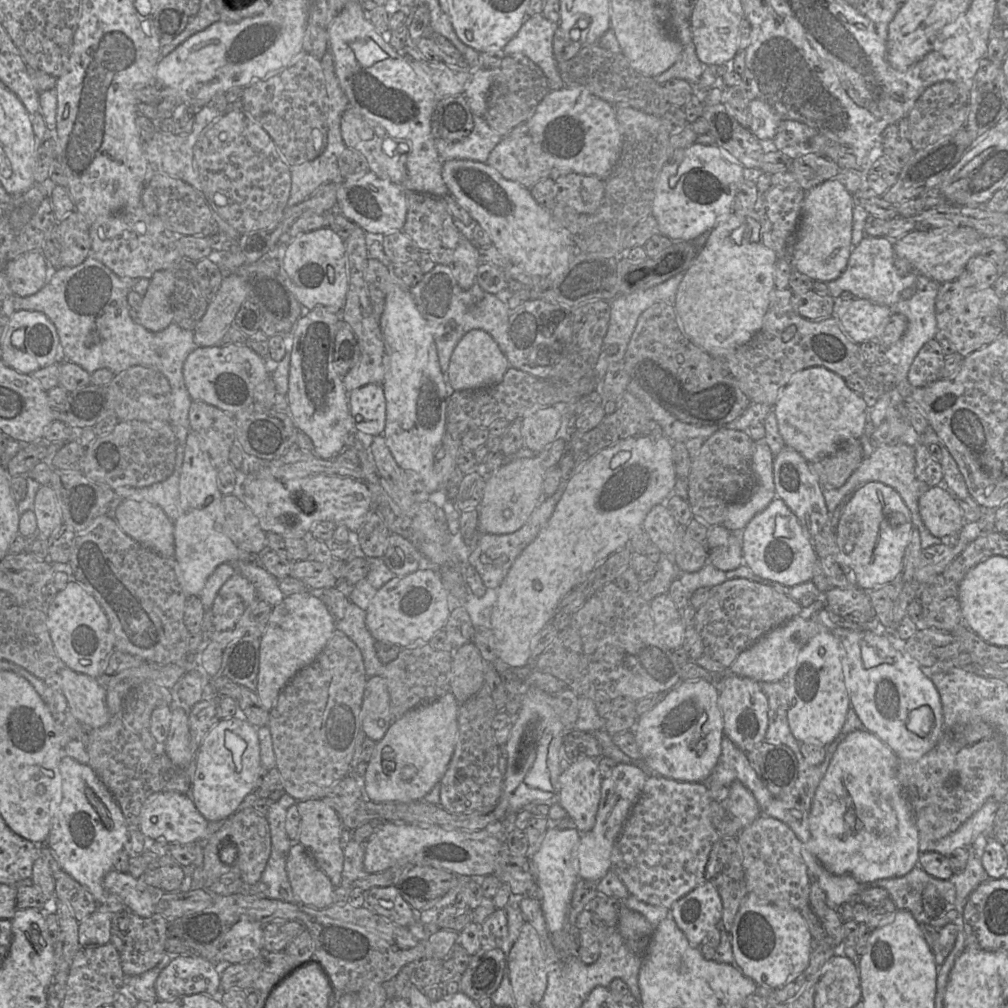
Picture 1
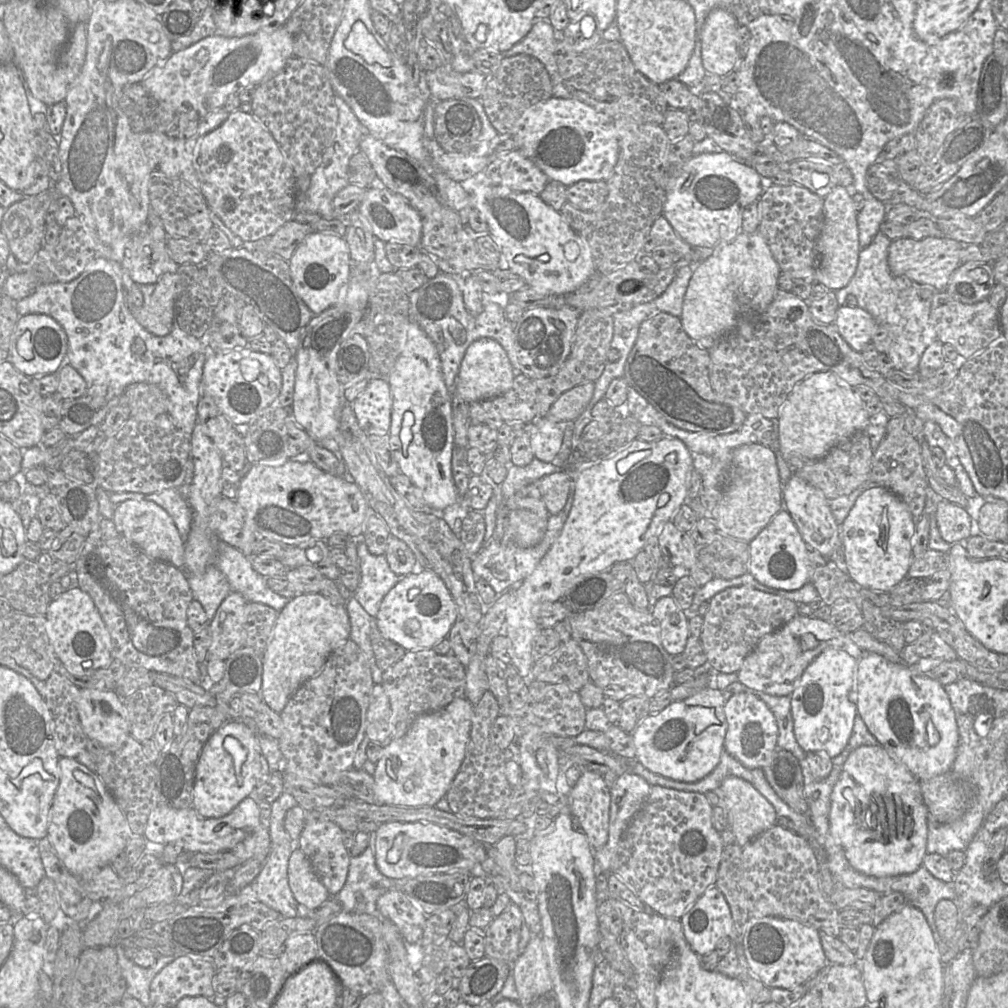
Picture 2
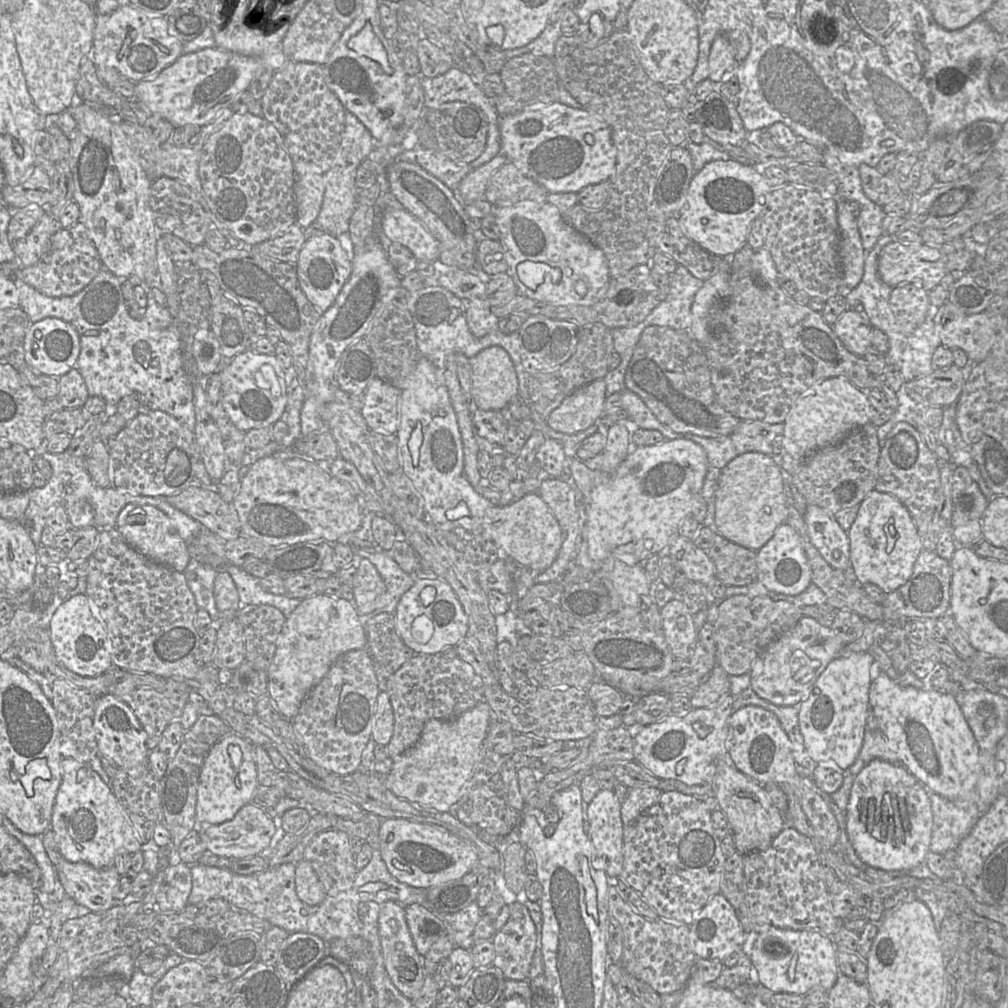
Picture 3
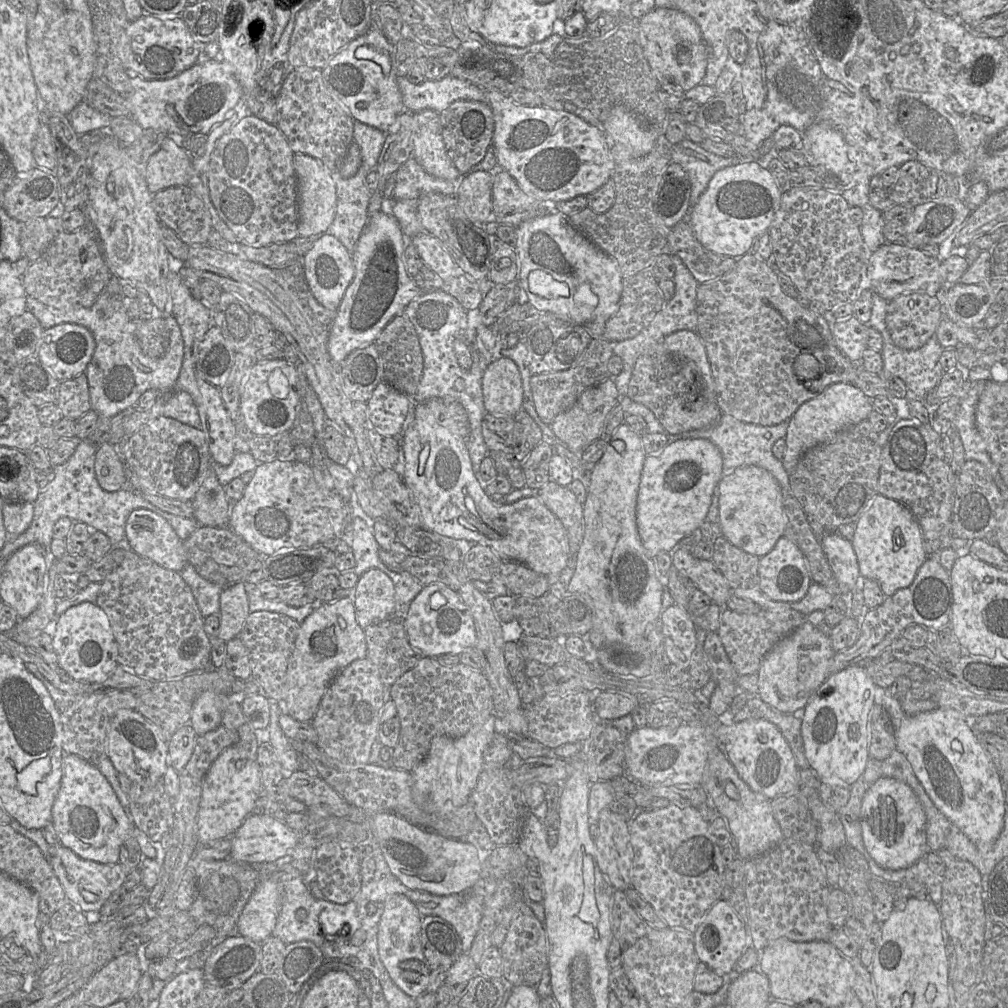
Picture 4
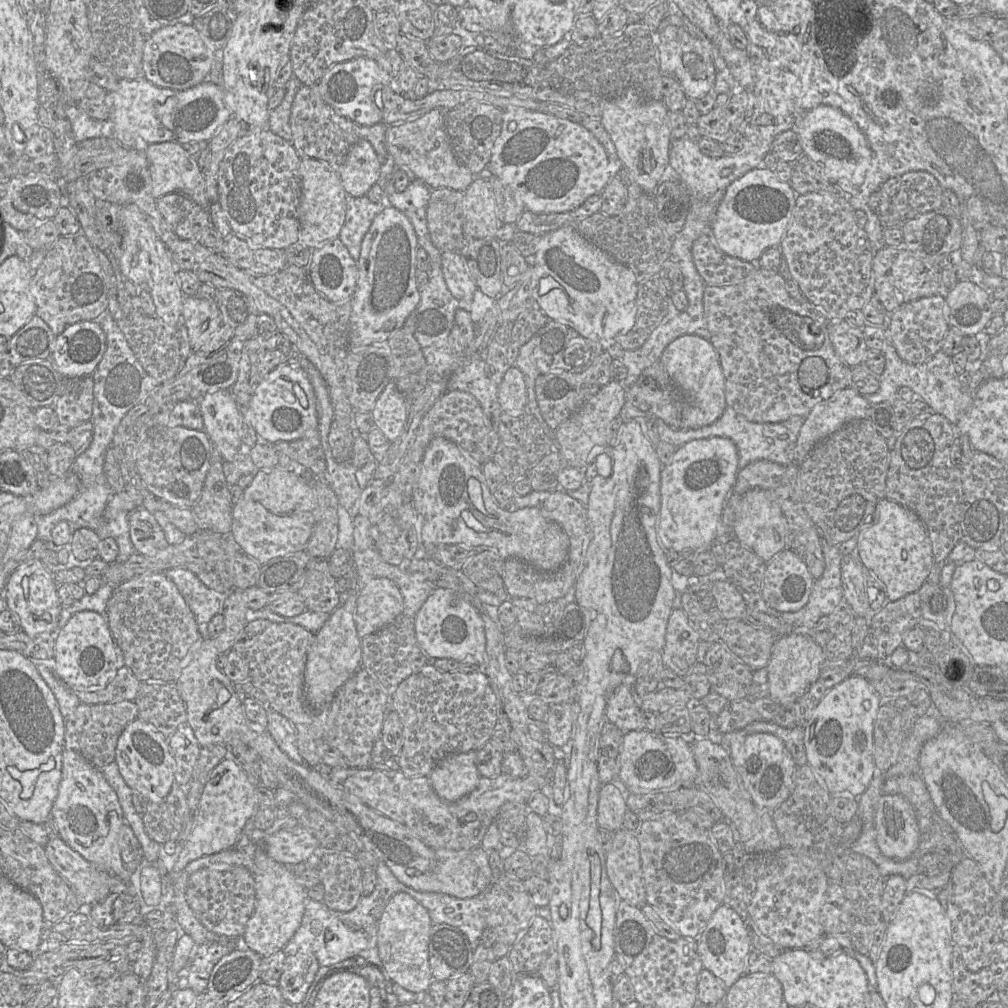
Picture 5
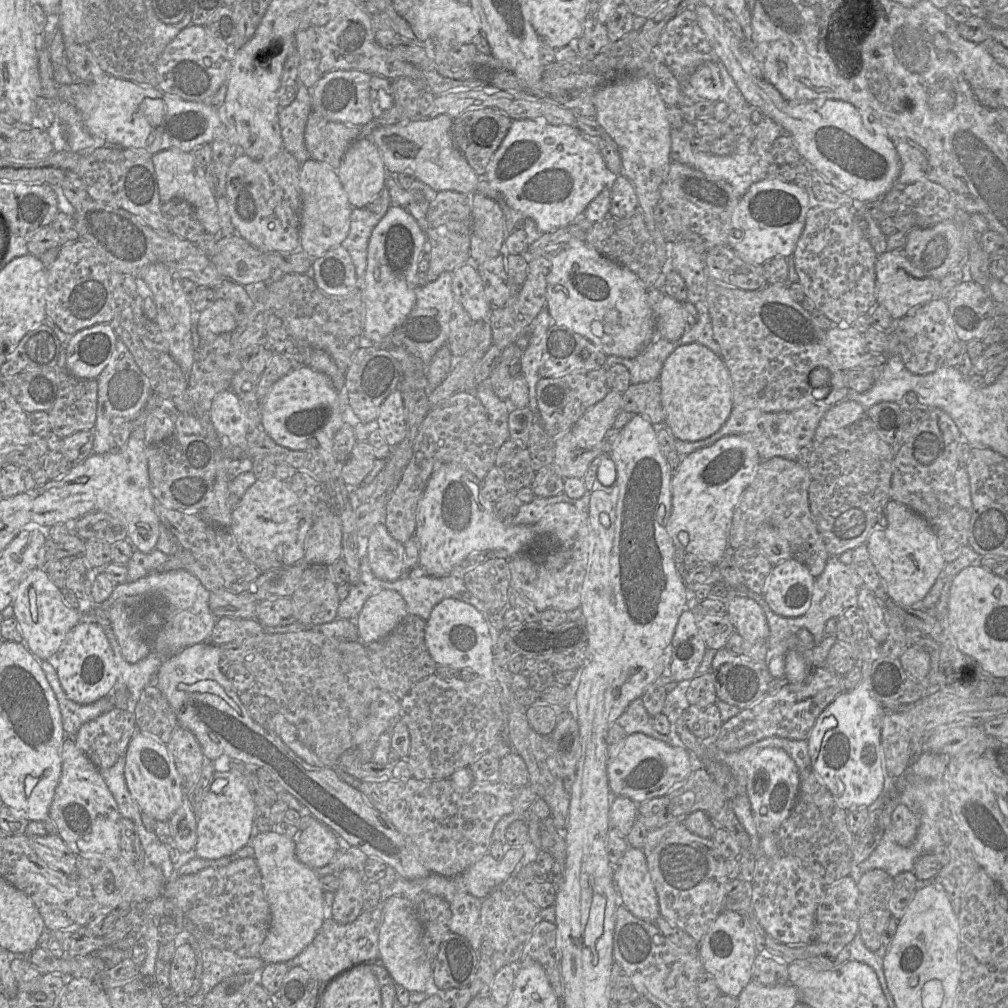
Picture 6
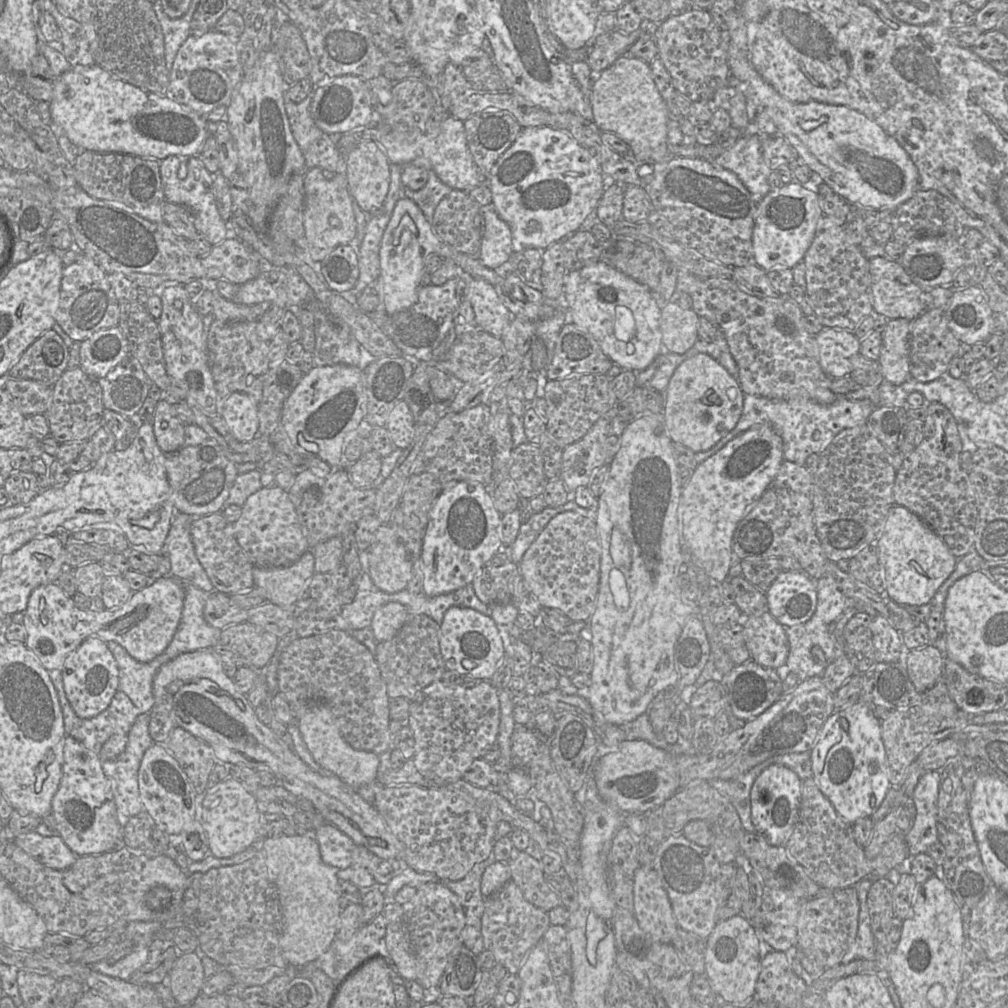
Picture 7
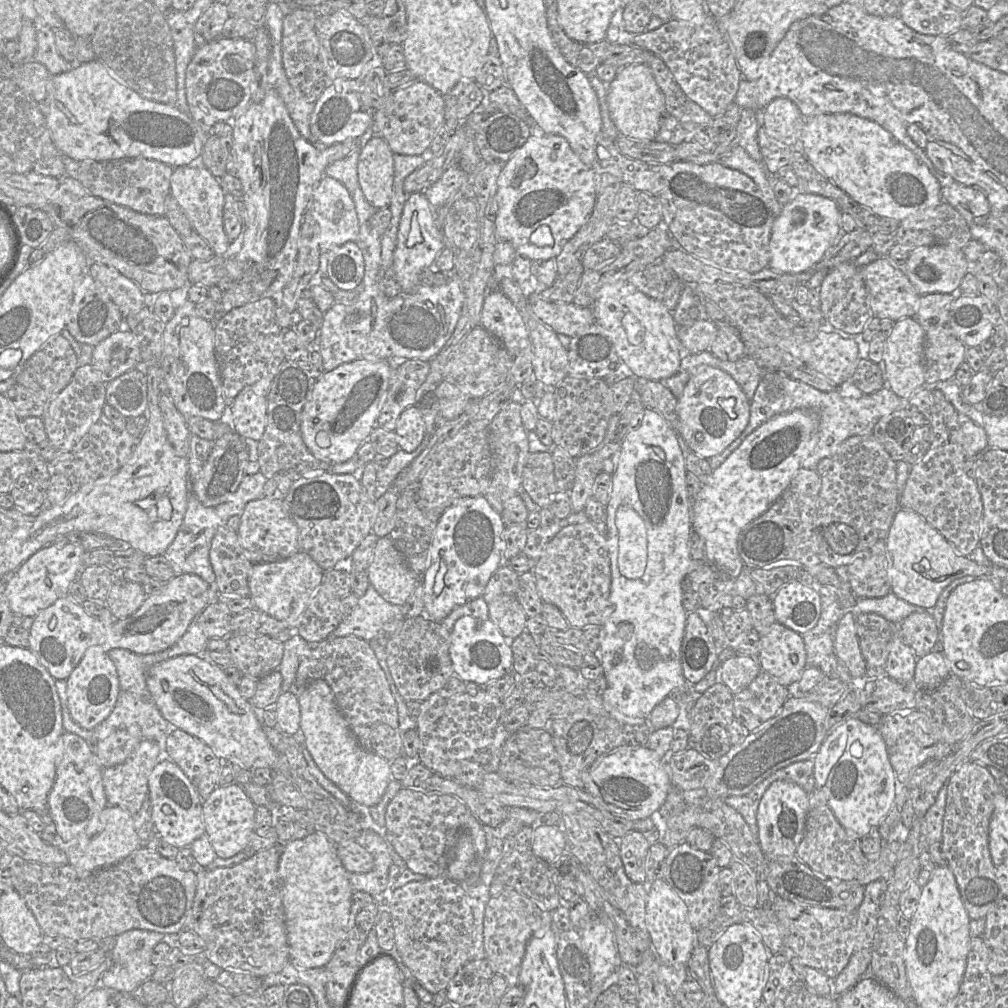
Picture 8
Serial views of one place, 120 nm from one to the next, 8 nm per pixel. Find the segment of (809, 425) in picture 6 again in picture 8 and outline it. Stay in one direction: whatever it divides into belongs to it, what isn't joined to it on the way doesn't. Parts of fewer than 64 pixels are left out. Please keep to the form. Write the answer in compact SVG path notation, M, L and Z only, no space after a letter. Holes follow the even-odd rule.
M765 371L750 401L749 422L741 433L739 443L742 443L761 424L779 414L797 409L811 411L817 417L818 423L808 443L808 455L803 460L802 467L816 470L818 462L823 458L832 458L847 438L872 434L875 424L881 417L908 407L907 401L899 398L886 386L871 394L861 393L861 391L848 390L825 392L782 373Z

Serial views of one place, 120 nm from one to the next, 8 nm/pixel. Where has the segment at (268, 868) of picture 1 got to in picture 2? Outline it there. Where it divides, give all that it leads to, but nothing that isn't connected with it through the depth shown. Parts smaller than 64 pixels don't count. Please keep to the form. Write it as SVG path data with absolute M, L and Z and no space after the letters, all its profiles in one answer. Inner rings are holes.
M283 792L278 799L271 803L272 811L269 817L271 847L266 862L257 877L237 893L241 897L247 897L250 900L257 900L265 904L266 906L277 911L281 918L314 919L315 911L308 909L294 898L288 880L289 858L292 852L298 848L299 839L294 841L291 839L289 833L285 829L284 820L287 811L296 805L298 805L298 802L294 799L294 797L285 792Z

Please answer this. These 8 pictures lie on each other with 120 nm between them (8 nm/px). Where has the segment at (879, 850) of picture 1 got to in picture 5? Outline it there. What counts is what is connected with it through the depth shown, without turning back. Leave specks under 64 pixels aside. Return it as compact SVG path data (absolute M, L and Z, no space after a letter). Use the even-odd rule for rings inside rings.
M882 794L875 811L875 837L880 851L891 859L905 860L917 850L920 843L917 821L903 796Z

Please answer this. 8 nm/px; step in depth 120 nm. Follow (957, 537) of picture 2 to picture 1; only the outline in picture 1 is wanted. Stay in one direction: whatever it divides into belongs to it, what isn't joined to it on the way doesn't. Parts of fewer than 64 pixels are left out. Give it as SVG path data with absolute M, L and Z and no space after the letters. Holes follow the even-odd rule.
M943 486L929 487L919 498L918 508L925 527L936 537L959 534L966 523L955 497Z

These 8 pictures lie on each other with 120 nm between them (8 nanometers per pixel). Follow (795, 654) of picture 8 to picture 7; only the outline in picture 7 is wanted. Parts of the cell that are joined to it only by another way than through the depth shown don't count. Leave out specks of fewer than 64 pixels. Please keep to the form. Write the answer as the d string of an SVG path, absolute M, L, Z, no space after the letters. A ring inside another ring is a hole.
M769 611L757 616L744 616L742 624L745 645L754 662L775 670L786 664L789 653L787 633Z

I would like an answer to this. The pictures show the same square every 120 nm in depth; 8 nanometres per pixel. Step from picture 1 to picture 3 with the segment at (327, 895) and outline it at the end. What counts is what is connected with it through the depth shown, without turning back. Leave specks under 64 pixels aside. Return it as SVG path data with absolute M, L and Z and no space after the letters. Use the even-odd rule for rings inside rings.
M305 859L295 865L295 888L298 898L308 906L316 906L327 897L322 883Z

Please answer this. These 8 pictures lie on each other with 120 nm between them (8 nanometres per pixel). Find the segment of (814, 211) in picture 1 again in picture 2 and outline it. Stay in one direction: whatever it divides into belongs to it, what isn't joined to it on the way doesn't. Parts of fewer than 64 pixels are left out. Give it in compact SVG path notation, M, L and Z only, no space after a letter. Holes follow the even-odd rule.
M835 186L823 199L824 219L816 242L818 265L815 283L823 284L830 291L835 291L848 285L857 268L861 250L857 226L858 212L855 210L852 197L843 186Z

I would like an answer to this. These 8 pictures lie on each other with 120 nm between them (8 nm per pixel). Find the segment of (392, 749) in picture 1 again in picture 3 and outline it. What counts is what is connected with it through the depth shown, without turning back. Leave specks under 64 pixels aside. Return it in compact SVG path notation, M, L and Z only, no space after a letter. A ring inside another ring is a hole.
M481 701L453 720L431 719L427 721L419 741L404 754L393 760L390 772L384 777L384 785L399 799L406 800L412 805L419 805L424 810L440 813L450 812L458 803L461 797L461 789L474 771L481 746L494 720L494 715L488 703Z

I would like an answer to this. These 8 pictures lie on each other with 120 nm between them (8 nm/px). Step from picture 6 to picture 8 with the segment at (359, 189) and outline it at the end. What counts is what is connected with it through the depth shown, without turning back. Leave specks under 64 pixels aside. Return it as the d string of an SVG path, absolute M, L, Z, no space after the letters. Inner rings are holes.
M380 135L372 137L361 149L358 177L367 201L377 209L390 205L394 184L394 153Z

